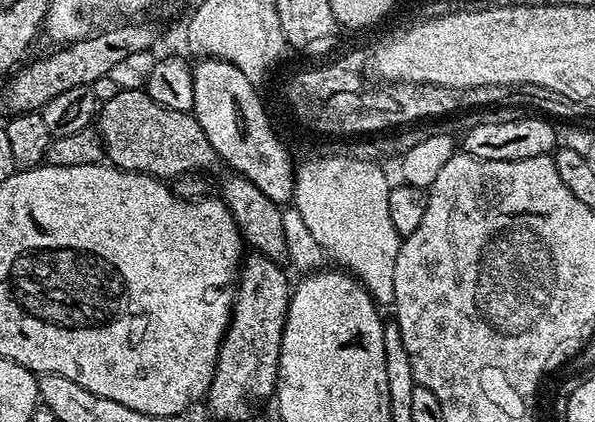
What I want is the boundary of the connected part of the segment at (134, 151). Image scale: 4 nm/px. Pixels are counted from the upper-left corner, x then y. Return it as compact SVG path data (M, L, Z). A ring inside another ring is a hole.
M120 89L116 95L112 95L112 99L101 102L96 128L104 138L105 160L130 173L147 173L149 177L159 179L177 179L185 173L210 171L208 169L213 167L214 161L216 165L212 143L208 143L208 135L204 135L204 127L200 127L193 112L168 111L168 107L160 107L156 99L149 97L145 89Z

